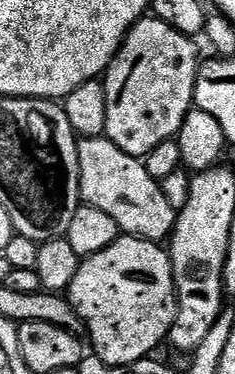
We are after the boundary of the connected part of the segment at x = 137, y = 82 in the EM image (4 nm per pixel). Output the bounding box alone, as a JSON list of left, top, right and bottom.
[105,17,201,157]

